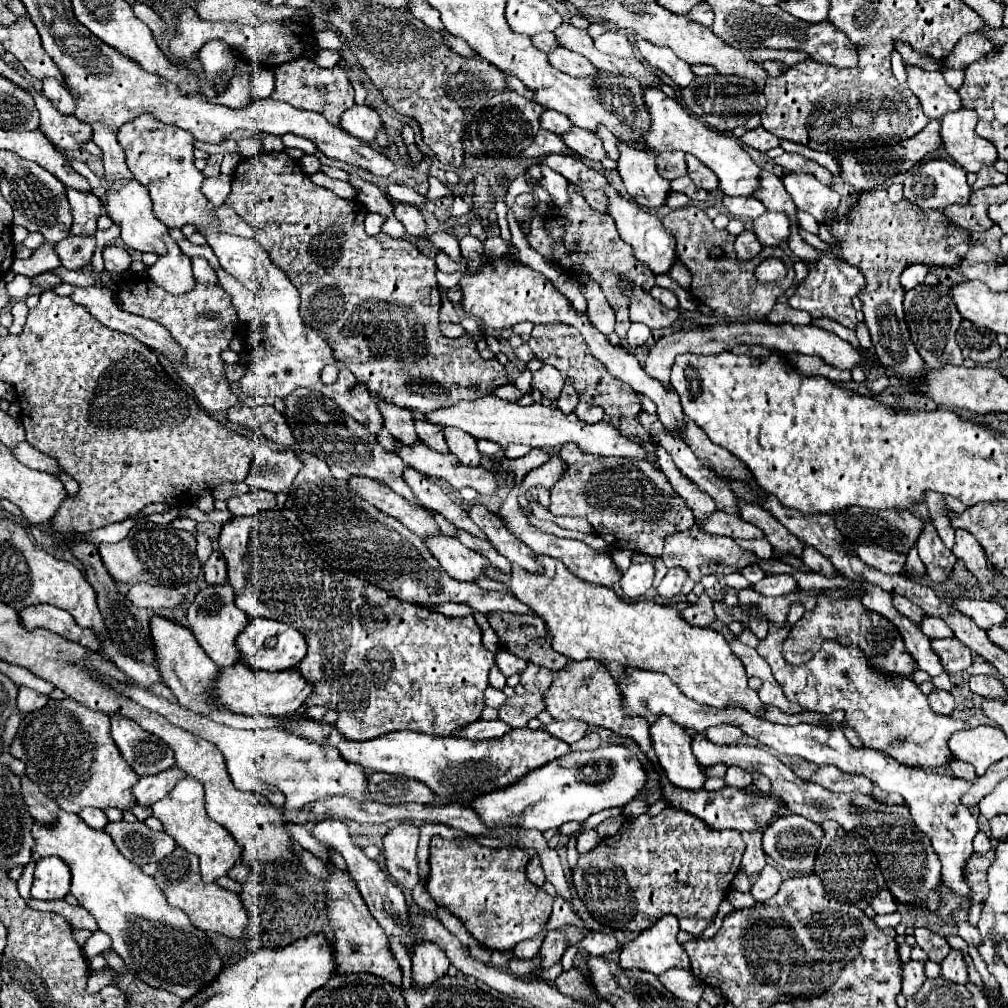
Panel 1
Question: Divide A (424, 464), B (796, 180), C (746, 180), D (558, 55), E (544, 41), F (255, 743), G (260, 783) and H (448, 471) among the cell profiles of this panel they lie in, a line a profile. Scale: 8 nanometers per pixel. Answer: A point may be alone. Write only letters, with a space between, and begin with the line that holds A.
A H
B
C
D
E
F G

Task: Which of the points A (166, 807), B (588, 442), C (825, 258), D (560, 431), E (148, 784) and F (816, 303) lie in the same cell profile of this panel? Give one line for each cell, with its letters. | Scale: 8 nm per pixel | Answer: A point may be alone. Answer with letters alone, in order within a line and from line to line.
A
B D
C F
E

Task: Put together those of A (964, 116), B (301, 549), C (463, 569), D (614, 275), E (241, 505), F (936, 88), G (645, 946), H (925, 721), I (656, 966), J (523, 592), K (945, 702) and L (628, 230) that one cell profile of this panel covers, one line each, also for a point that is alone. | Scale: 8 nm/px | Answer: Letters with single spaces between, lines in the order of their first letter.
A
B
C
D
E
F
G I
H
J
K
L

